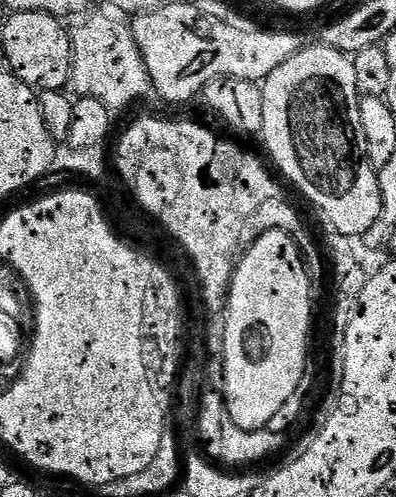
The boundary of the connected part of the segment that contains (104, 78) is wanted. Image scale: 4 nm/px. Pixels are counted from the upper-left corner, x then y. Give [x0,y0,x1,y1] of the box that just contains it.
[69,16,151,110]

